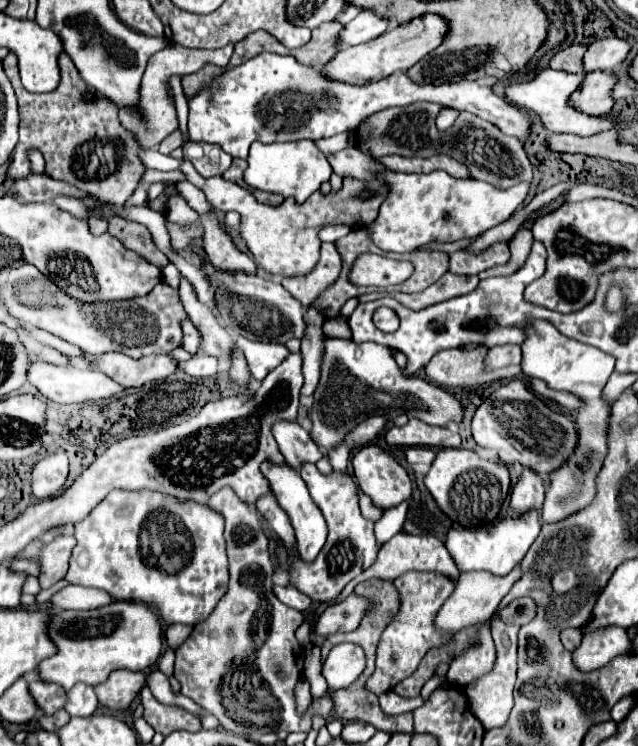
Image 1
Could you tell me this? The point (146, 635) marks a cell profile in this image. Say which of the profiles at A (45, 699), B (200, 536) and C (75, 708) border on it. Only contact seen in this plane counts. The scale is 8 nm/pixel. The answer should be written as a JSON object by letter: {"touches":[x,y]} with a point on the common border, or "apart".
{"A":{"touches":[52,682]},"B":{"touches":[147,606]},"C":{"touches":[80,682]}}

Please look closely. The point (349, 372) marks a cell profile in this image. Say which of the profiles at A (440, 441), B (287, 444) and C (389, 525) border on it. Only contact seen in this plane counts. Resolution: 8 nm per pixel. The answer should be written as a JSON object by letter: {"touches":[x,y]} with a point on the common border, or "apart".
{"A":{"touches":[426,421]},"B":{"touches":[314,442]},"C":"apart"}

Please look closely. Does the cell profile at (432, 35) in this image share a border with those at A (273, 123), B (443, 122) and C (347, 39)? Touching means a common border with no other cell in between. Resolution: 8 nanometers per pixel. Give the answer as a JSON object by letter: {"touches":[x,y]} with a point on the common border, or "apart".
{"A":{"touches":[357,83]},"B":"apart","C":{"touches":[368,40]}}

